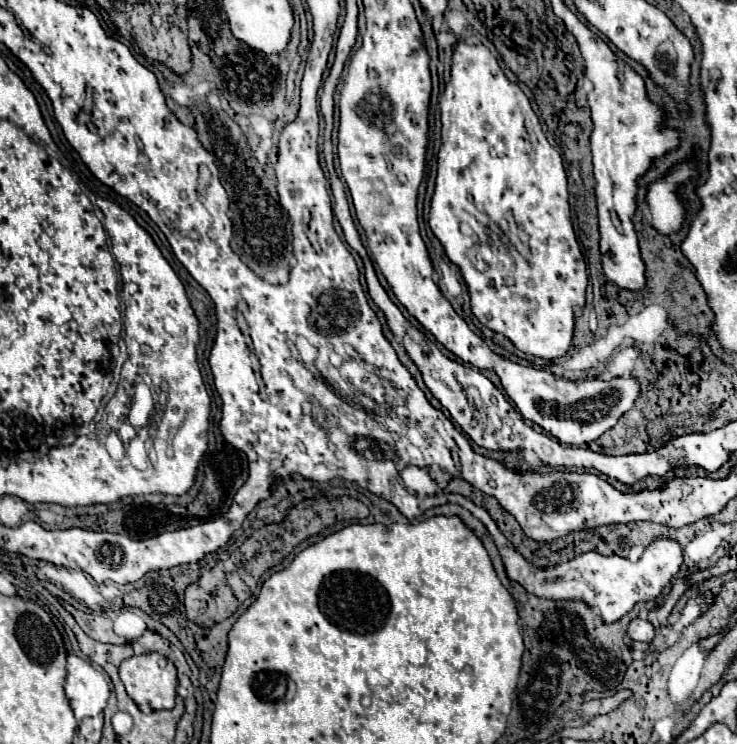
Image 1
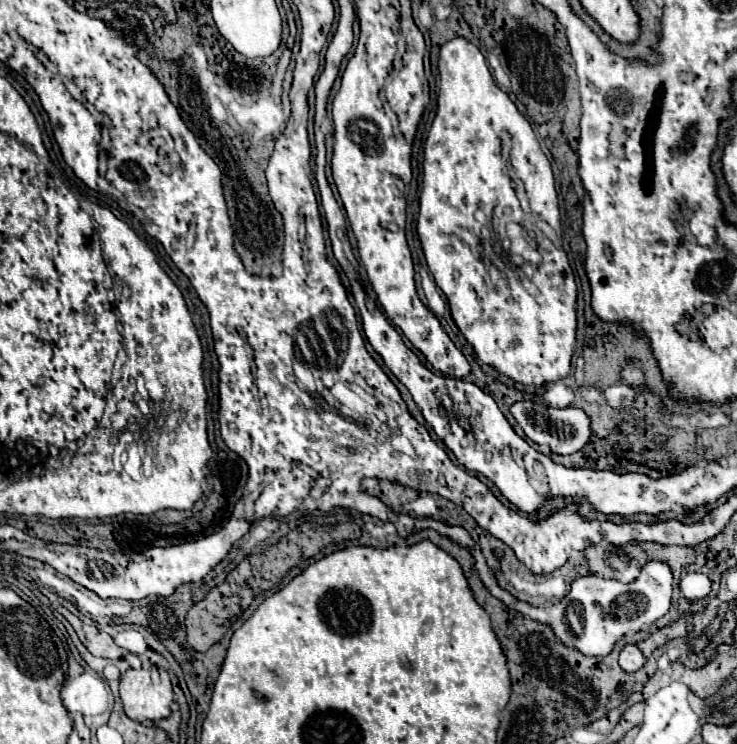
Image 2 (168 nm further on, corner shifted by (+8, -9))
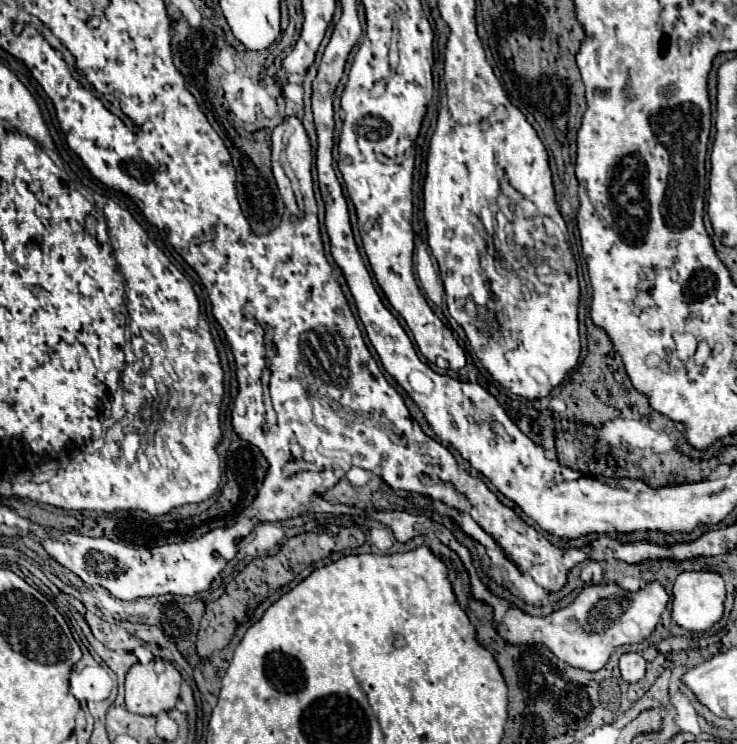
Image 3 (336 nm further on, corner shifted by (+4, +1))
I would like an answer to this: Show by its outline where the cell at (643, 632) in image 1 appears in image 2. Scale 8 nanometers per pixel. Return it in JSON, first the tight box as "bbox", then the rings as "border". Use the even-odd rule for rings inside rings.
{"bbox":[619,643,645,671],"border":[[[627,643],[621,653],[619,653],[619,665],[625,669],[625,671],[637,671],[641,669],[645,663],[645,657],[643,653],[639,651],[639,647],[635,643]]]}

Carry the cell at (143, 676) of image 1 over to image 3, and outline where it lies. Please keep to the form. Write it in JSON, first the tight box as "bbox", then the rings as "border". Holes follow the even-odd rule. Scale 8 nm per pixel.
{"bbox":[125,661,181,715],"border":[[[165,661],[163,673],[155,673],[141,663],[133,665],[125,677],[127,711],[137,715],[159,715],[175,709],[181,681],[181,673],[169,661]]]}

